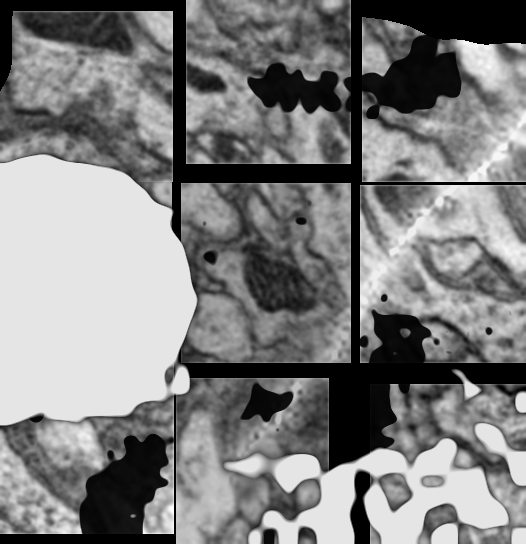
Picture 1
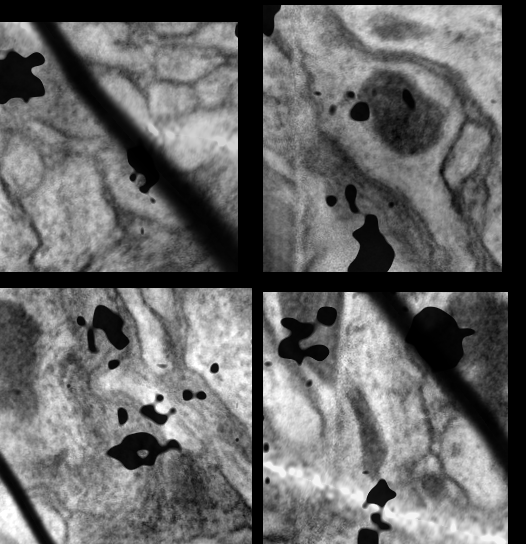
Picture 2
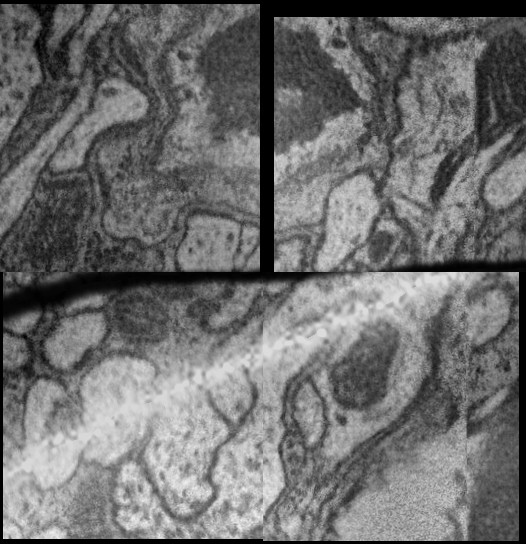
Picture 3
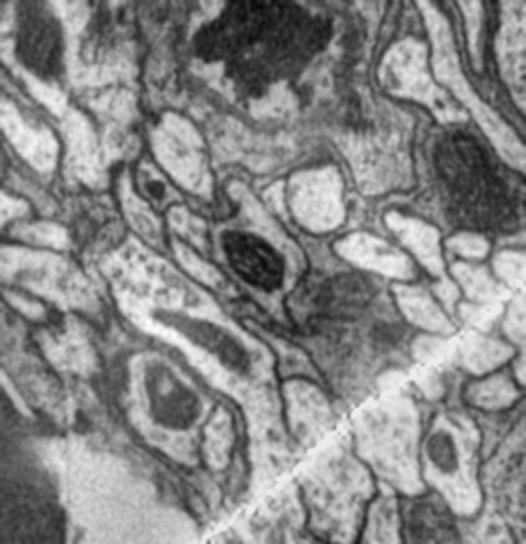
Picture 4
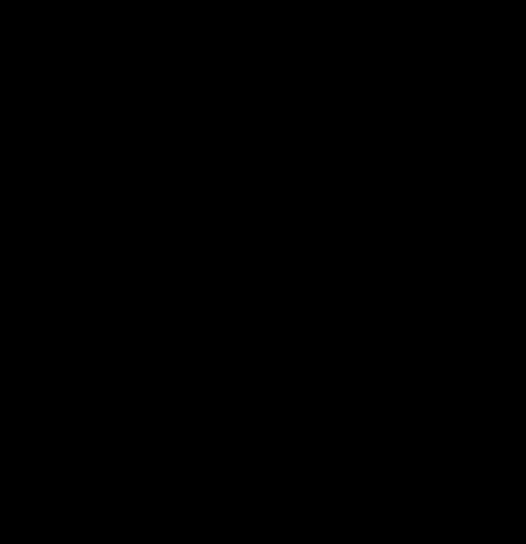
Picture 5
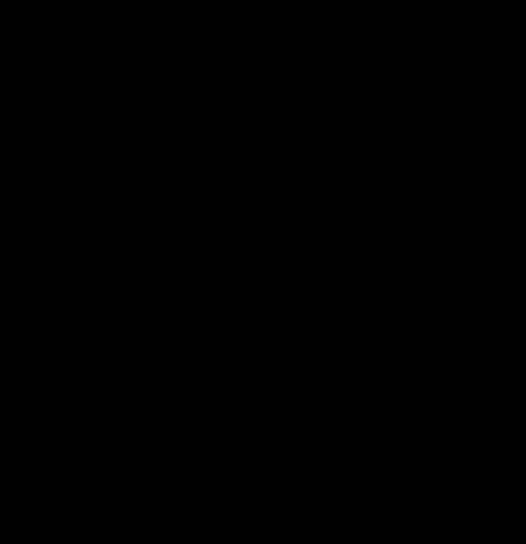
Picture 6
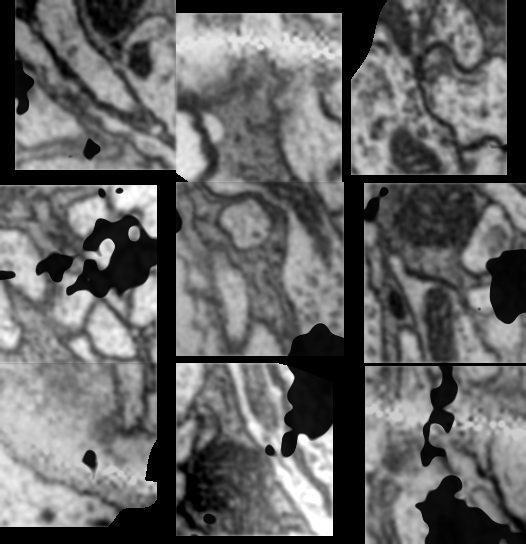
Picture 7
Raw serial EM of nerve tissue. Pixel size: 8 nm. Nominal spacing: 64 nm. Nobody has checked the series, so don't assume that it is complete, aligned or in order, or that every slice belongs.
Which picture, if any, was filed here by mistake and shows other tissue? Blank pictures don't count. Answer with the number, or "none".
none

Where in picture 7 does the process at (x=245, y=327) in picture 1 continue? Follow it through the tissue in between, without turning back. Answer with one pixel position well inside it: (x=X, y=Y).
(x=34, y=118)

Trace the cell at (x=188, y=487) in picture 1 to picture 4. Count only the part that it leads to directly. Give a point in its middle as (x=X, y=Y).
(x=370, y=254)

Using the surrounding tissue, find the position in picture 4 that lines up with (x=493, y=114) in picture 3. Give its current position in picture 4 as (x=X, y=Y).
(x=48, y=61)

